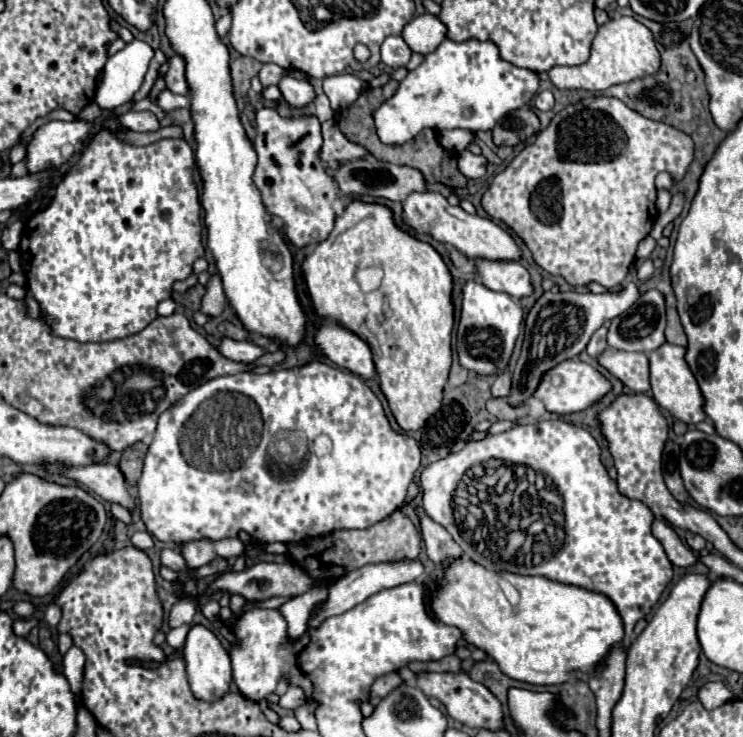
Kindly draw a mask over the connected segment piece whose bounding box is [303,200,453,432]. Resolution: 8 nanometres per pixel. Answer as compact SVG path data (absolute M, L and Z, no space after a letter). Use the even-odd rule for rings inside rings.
M353 200L345 212L335 220L335 228L327 240L319 242L315 252L303 262L305 282L319 316L339 320L345 328L355 332L371 348L375 370L379 376L381 392L403 432L419 430L443 402L443 388L447 384L451 368L451 330L453 330L453 306L451 306L451 274L433 250L433 246L401 232L391 216L391 210L381 204L365 204ZM365 266L383 268L381 288L375 292L363 292L355 280L357 270Z

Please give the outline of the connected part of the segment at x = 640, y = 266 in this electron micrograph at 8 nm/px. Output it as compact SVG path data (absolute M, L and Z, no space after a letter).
M651 259L642 260L636 266L637 277L641 281L651 278L654 271L655 267Z

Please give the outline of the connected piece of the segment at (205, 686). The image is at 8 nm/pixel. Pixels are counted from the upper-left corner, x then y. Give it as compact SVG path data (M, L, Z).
M191 624L187 632L187 642L183 646L183 656L187 662L187 676L191 684L191 692L199 700L217 700L229 690L231 682L231 656L223 648L221 640L203 624Z

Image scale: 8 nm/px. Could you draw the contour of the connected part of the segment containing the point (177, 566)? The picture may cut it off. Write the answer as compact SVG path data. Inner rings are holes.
M163 550L161 552L161 564L165 564L167 568L171 568L175 572L179 572L183 568L181 560L183 560L183 556L179 552L175 552L175 550Z

